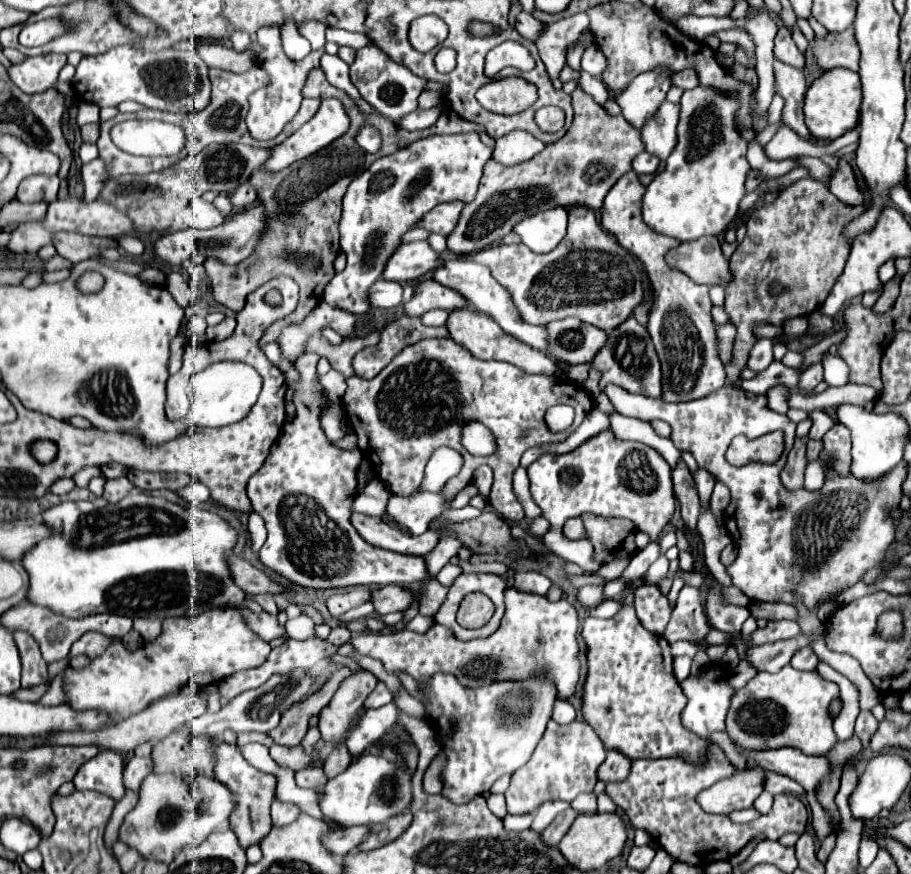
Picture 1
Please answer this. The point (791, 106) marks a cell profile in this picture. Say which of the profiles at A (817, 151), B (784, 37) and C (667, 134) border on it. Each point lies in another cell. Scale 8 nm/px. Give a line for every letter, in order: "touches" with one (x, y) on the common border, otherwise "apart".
A: touches (795, 132)
B: touches (788, 64)
C: apart

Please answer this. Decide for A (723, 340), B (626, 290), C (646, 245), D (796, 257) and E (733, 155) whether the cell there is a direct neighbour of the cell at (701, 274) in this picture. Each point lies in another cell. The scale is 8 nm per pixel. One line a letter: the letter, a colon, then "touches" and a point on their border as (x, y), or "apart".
A: apart
B: apart
C: touches (681, 270)
D: touches (729, 273)
E: touches (698, 237)

